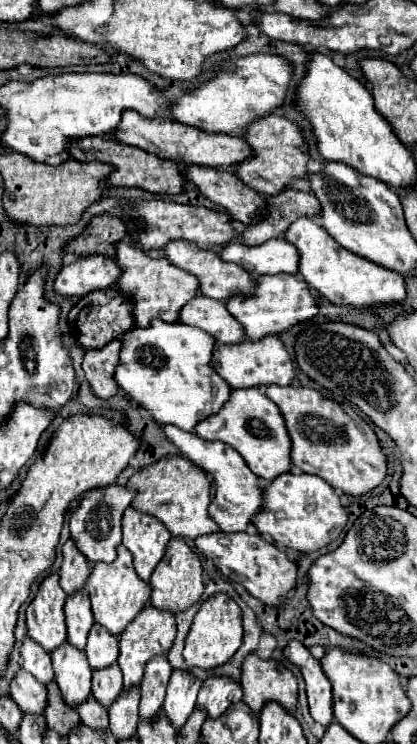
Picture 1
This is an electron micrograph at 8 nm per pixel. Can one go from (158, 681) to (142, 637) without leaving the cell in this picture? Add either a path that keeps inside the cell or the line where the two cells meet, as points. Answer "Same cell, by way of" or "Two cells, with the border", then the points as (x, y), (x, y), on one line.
Two cells, with the border (139, 687), (140, 682), (142, 681), (142, 678), (145, 674), (146, 666), (149, 665), (150, 660), (153, 660), (158, 656), (167, 655)

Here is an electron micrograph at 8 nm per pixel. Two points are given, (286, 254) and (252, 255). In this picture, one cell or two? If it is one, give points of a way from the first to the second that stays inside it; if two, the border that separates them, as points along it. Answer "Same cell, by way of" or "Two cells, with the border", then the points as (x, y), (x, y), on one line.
Same cell, by way of (271, 252)

